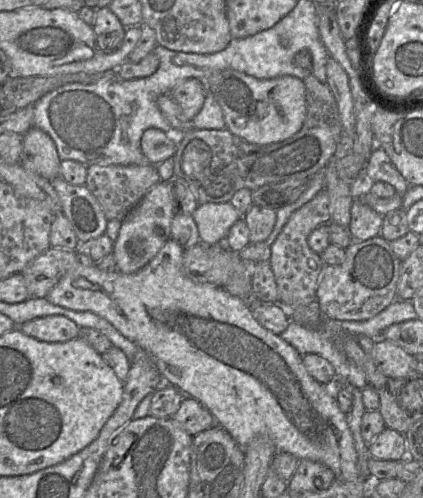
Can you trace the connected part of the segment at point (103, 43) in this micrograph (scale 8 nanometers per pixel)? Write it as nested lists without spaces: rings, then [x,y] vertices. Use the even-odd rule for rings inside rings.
[[[103,7],[96,9],[93,30],[98,47],[112,53],[122,45],[126,28],[108,7]]]

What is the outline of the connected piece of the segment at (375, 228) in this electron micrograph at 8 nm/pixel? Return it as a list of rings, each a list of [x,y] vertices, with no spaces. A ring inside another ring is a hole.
[[[354,199],[351,208],[351,220],[348,226],[354,241],[366,241],[381,235],[383,216],[367,204]]]

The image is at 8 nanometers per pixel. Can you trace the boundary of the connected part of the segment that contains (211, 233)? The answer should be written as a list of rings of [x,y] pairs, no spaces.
[[[230,202],[200,204],[192,216],[198,227],[200,242],[209,245],[217,245],[222,238],[227,237],[231,227],[243,218],[243,215]]]

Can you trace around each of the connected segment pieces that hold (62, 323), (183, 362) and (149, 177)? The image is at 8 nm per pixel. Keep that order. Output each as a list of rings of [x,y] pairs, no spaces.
[[[64,315],[36,318],[18,327],[24,334],[49,343],[66,342],[80,333],[80,327]]]
[[[169,238],[147,265],[131,274],[124,274],[118,270],[105,272],[99,269],[96,264],[88,261],[86,251],[80,251],[80,262],[66,272],[45,298],[52,304],[74,311],[90,311],[109,321],[123,336],[134,342],[139,349],[145,351],[151,357],[162,379],[167,380],[185,396],[199,401],[212,414],[216,423],[225,429],[243,449],[255,438],[263,436],[271,441],[278,453],[289,453],[298,460],[308,459],[324,464],[333,471],[335,480],[342,482],[359,481],[358,459],[353,437],[346,421],[346,414],[339,409],[337,400],[326,392],[323,384],[309,375],[303,364],[302,356],[294,347],[285,342],[279,335],[275,335],[262,327],[254,319],[248,301],[230,295],[223,287],[211,283],[195,282],[190,279],[182,266],[184,251],[179,243]]]
[[[91,165],[87,167],[86,186],[100,203],[108,221],[123,220],[145,194],[161,181],[157,165]]]

